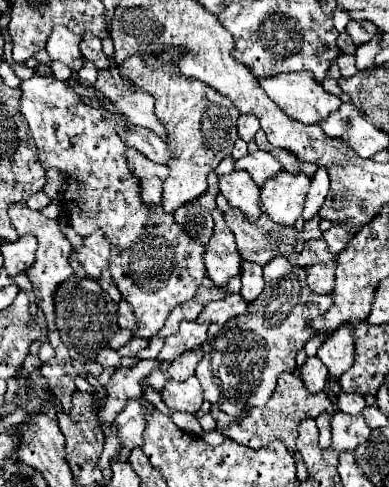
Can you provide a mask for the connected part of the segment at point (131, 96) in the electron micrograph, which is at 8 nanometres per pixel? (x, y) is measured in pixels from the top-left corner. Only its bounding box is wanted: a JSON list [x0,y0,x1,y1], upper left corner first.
[94,64,168,140]

